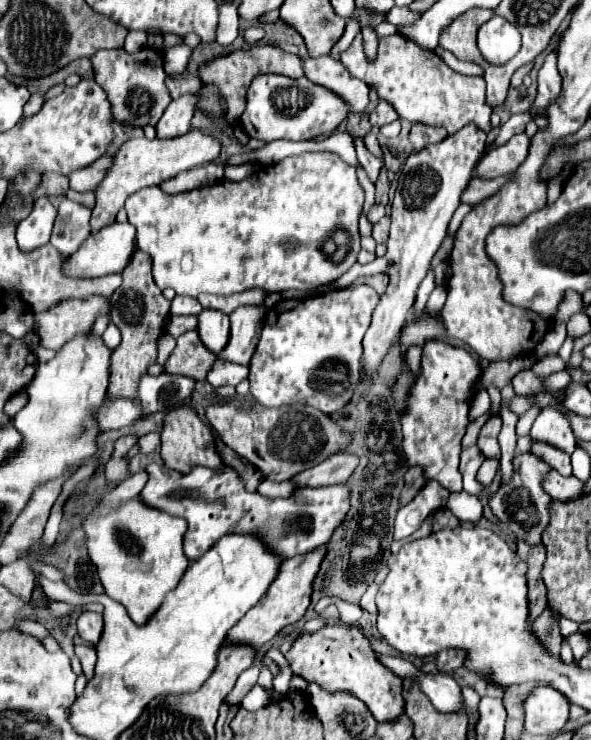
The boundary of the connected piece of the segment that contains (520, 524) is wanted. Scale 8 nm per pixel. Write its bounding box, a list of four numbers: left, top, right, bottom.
[489,453,555,545]

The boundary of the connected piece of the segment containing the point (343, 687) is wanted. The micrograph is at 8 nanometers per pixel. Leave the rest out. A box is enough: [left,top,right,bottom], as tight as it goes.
[285,627,403,721]

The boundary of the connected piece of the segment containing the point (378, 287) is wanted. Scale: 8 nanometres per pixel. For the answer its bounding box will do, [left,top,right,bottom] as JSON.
[355,275,387,295]

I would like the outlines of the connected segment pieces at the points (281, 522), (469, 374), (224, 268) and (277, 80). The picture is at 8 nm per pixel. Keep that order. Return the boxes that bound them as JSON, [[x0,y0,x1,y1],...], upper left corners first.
[[137,463,349,561],[401,341,481,491],[125,151,365,297],[239,75,349,143]]

